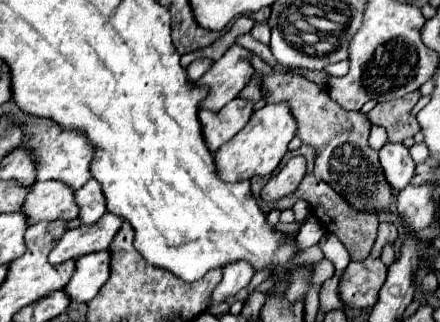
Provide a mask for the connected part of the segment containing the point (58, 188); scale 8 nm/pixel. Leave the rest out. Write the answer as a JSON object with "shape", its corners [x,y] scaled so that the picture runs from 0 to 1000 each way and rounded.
{"shape":[[[77,565],[50,658],[64,671],[64,689],[77,696],[127,677],[168,683],[182,646],[173,646],[168,590],[155,590],[145,565]]]}

